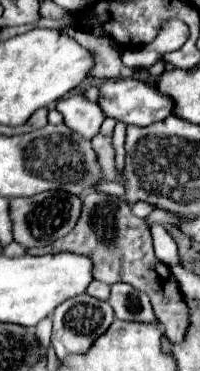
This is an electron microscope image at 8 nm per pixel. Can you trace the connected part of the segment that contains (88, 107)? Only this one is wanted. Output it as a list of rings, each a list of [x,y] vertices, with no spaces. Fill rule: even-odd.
[[[73,94],[59,100],[57,110],[63,116],[63,124],[87,140],[99,134],[99,126],[105,120],[97,102],[87,102],[81,94]]]

